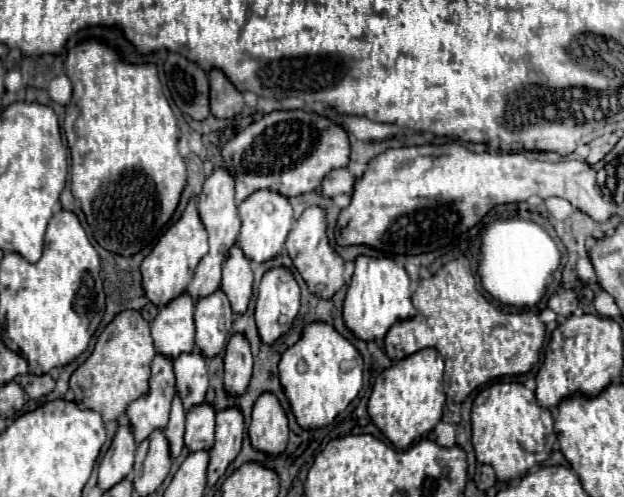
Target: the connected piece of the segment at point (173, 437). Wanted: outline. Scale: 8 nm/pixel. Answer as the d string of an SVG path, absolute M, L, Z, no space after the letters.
M176 395L174 401L172 401L172 411L170 411L170 421L164 429L164 435L166 435L166 441L170 445L170 457L176 459L184 447L184 419L186 419L186 411L182 407L182 401L180 397Z

